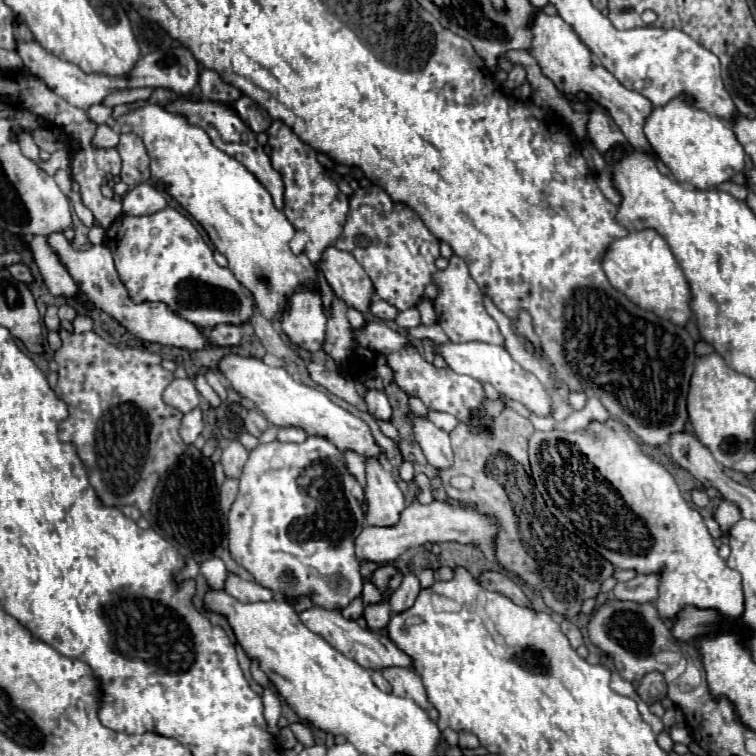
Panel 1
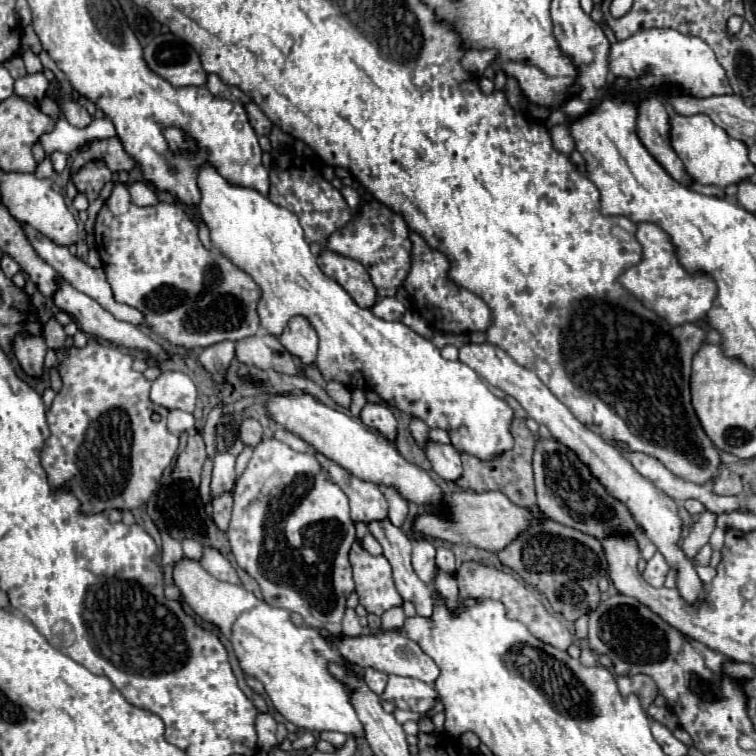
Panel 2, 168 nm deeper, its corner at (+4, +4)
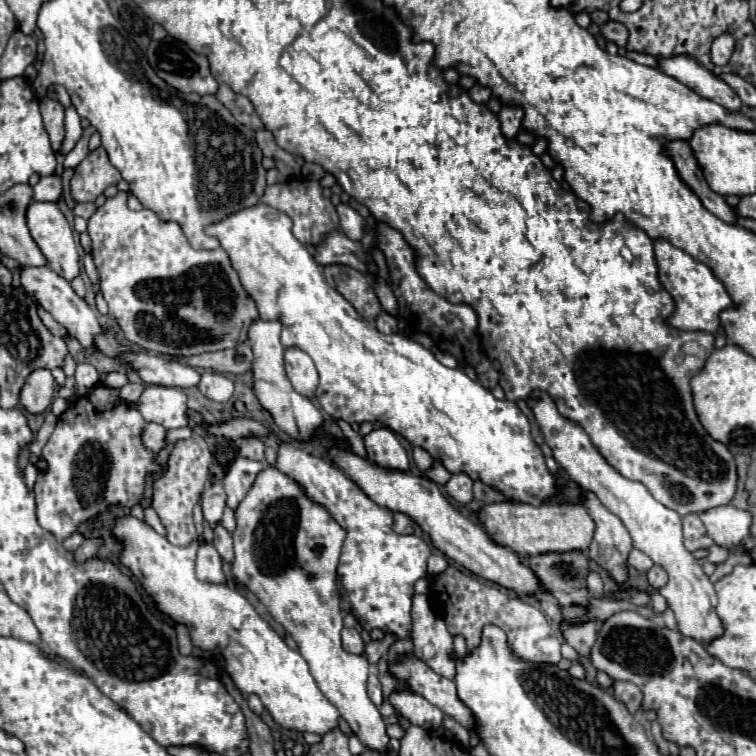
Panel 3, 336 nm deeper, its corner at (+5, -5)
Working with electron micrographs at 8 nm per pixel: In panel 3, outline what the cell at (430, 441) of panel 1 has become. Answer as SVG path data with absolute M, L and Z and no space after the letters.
M467 473L451 475L451 479L445 483L445 491L449 497L453 497L457 503L469 503L473 499L473 481Z

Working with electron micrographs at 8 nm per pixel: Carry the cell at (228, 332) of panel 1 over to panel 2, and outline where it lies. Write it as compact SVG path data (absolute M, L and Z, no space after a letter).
M220 342L216 346L208 346L200 352L200 364L212 376L216 384L226 382L226 370L234 358L234 342Z

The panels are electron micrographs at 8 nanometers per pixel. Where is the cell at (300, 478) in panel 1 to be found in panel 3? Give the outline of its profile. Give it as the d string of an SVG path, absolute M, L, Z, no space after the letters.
M265 465L263 471L257 475L251 491L247 491L245 499L235 509L237 527L233 531L235 543L235 559L233 559L233 575L239 583L243 583L257 599L267 607L271 617L285 627L285 631L297 641L299 653L309 665L313 679L317 681L323 695L339 709L341 717L349 723L353 733L359 741L377 753L389 751L389 735L383 715L371 703L367 695L367 673L369 665L363 655L353 655L343 649L341 645L341 629L343 629L343 615L341 615L341 599L337 589L337 565L343 547L343 539L347 531L331 519L329 511L311 501L303 487L291 479L289 475L281 473L275 465Z

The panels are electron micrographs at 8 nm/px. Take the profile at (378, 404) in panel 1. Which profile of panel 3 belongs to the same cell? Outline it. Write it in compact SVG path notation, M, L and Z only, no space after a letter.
M377 427L371 433L363 435L363 443L367 449L367 457L373 463L389 469L401 469L401 471L409 469L409 457L391 429Z

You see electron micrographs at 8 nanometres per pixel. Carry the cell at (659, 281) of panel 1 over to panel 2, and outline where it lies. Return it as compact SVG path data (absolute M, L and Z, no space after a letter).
M642 222L638 224L636 238L644 248L644 256L640 264L628 268L628 272L620 276L622 286L630 294L634 294L646 308L654 310L658 316L668 320L670 326L680 326L686 322L702 320L712 308L712 300L718 294L714 278L704 272L688 274L686 268L678 262L678 254L676 254L674 244L670 242L670 236L660 226Z

